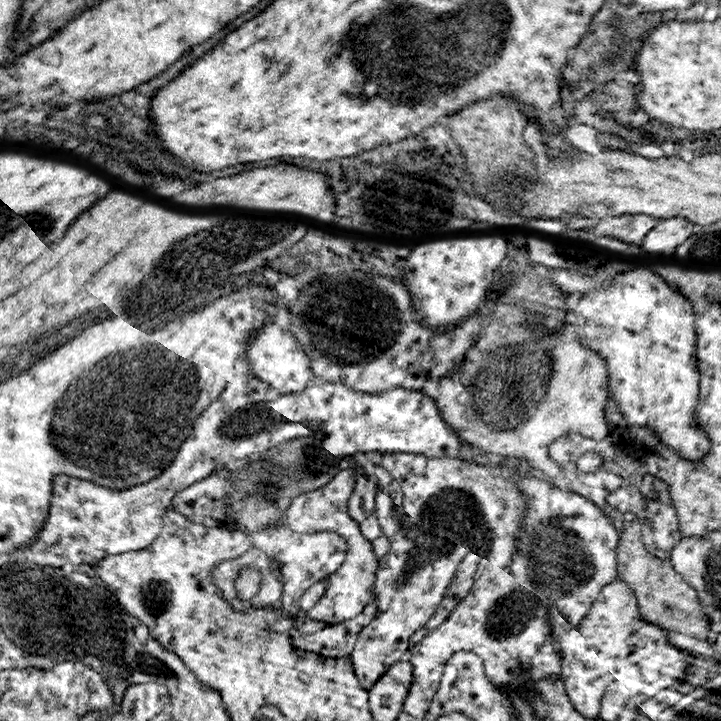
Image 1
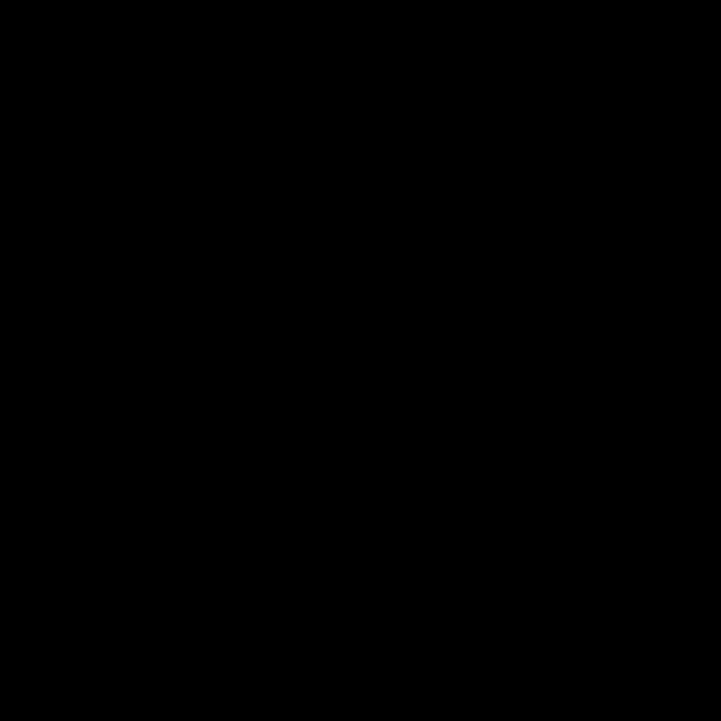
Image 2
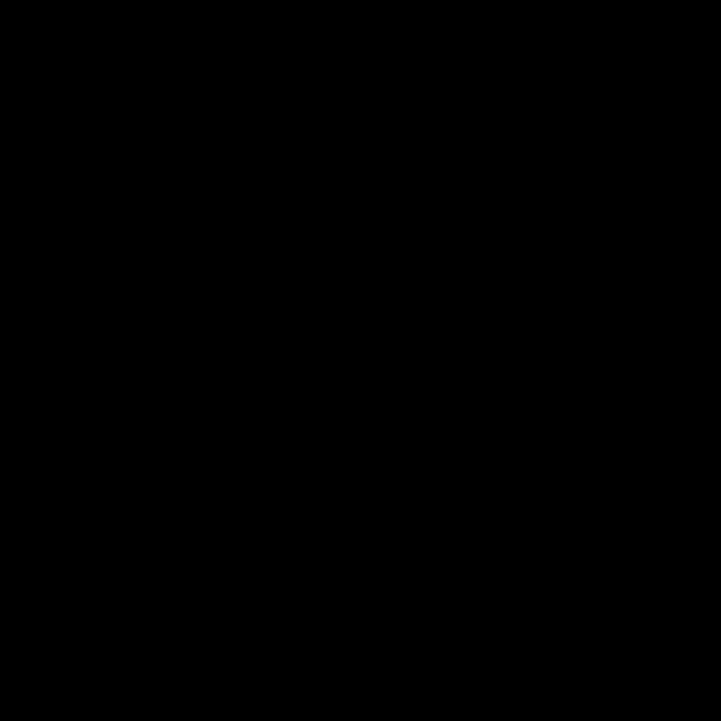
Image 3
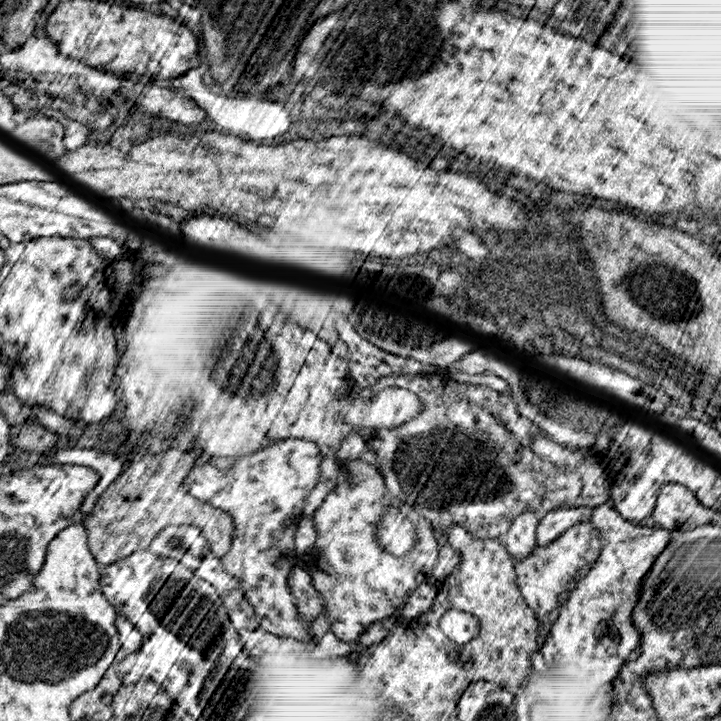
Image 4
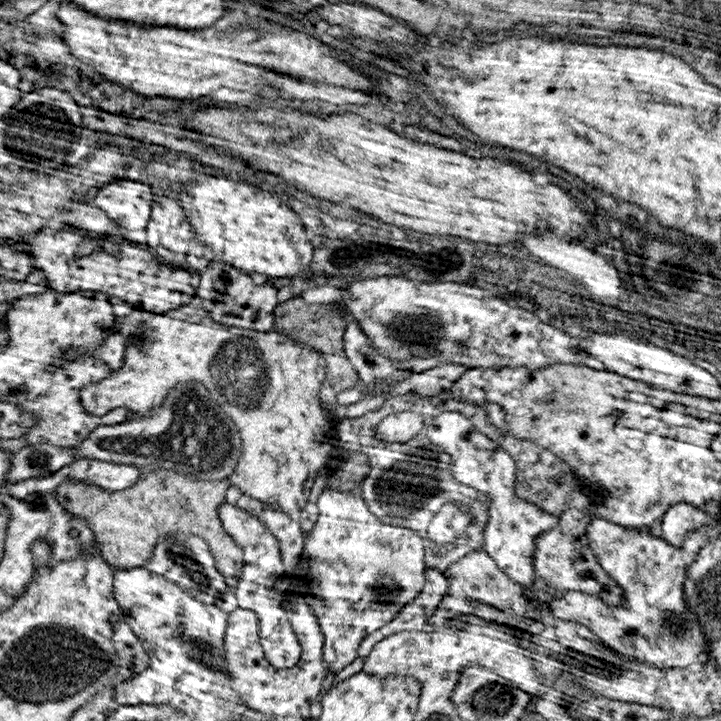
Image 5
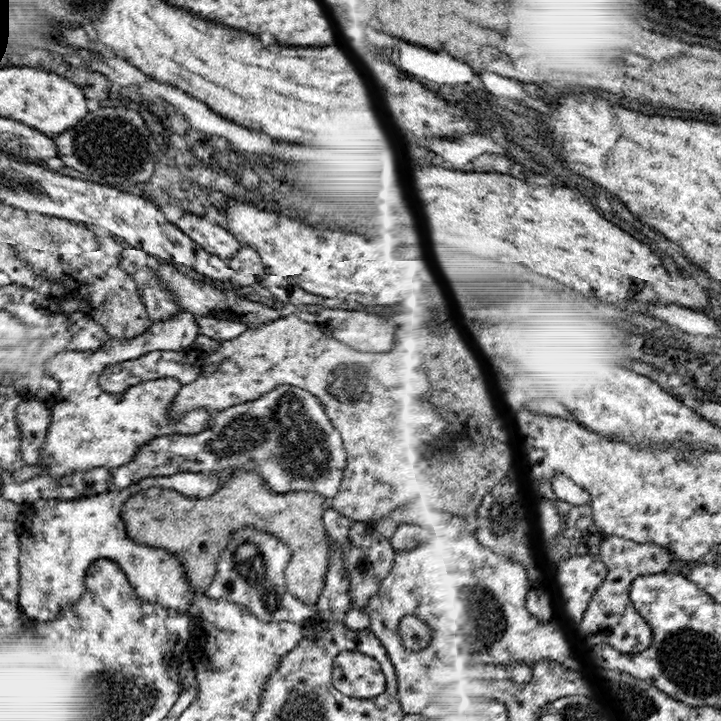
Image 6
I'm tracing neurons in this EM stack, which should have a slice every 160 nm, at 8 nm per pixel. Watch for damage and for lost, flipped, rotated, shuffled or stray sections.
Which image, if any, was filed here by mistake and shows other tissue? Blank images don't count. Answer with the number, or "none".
none

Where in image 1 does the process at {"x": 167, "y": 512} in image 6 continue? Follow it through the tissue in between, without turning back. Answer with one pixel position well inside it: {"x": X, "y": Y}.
{"x": 664, "y": 600}

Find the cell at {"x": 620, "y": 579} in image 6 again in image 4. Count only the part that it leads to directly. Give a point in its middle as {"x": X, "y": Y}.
{"x": 551, "y": 524}

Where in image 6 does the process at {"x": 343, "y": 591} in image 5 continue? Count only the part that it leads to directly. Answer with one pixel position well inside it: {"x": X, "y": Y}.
{"x": 474, "y": 607}

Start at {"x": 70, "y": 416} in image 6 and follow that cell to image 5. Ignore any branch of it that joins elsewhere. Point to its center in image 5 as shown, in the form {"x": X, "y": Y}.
{"x": 43, "y": 326}

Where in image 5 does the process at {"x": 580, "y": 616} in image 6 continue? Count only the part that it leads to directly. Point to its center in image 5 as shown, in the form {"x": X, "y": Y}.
{"x": 478, "y": 463}

